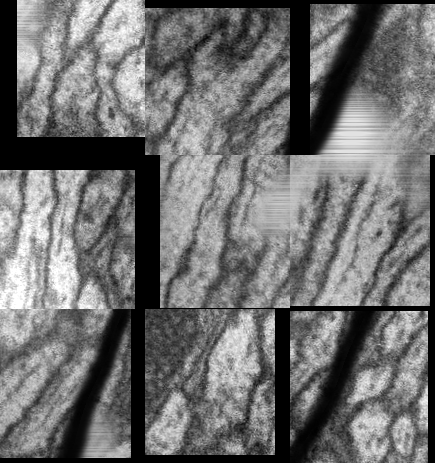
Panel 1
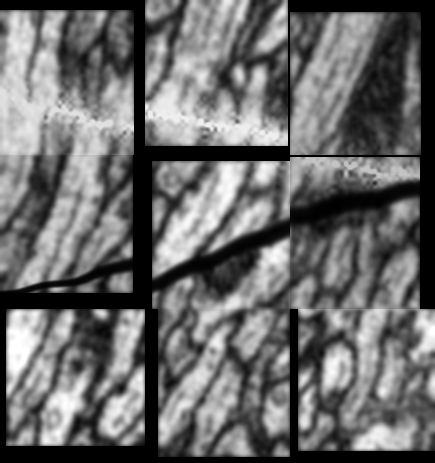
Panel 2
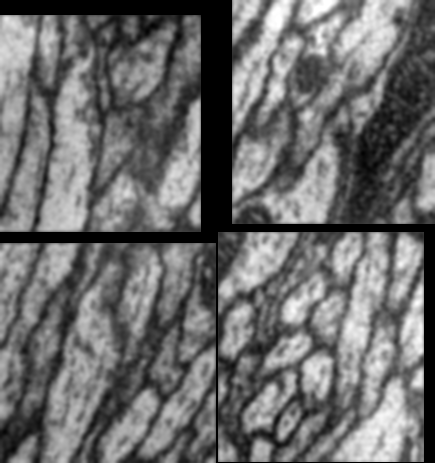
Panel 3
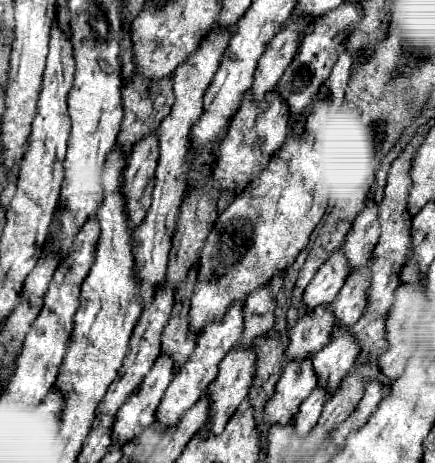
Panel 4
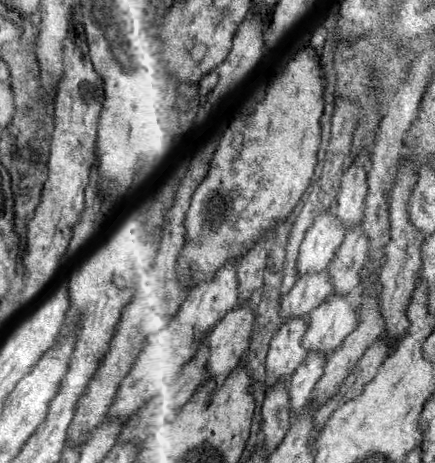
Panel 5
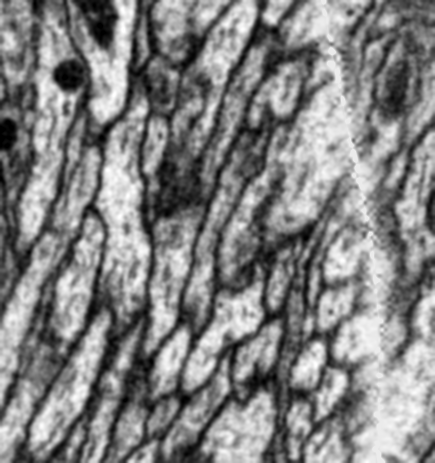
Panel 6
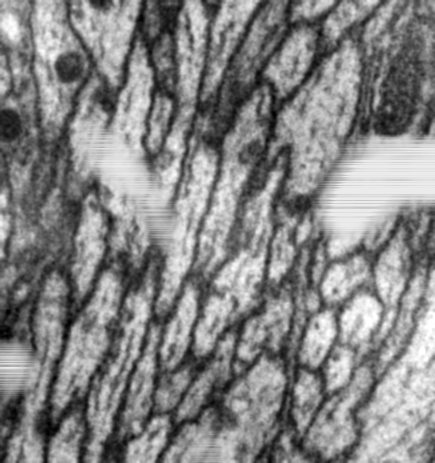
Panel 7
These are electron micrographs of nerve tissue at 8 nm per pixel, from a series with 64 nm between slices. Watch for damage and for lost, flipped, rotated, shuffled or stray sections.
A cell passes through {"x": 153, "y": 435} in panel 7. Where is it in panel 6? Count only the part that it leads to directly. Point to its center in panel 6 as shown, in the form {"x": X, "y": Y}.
{"x": 142, "y": 462}

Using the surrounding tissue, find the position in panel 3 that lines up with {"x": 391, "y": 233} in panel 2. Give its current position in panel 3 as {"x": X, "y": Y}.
{"x": 391, "y": 249}

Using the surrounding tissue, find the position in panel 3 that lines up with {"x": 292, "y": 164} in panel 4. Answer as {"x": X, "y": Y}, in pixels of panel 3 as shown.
{"x": 306, "y": 156}

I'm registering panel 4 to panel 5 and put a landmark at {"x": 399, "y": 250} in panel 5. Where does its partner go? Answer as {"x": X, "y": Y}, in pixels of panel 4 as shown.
{"x": 410, "y": 268}

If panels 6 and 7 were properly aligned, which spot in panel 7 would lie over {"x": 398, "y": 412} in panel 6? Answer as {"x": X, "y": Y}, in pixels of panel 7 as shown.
{"x": 402, "y": 421}

